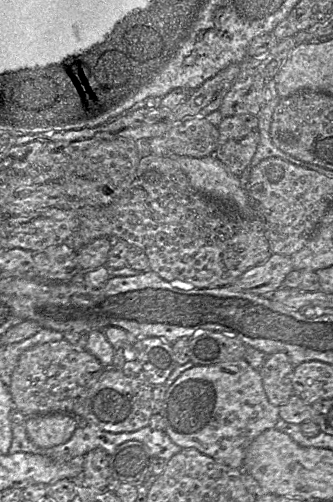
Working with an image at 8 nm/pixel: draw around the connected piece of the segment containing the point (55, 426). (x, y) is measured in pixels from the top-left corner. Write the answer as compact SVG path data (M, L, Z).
M64 413L29 416L24 426L28 438L40 448L65 443L77 429L74 416Z

